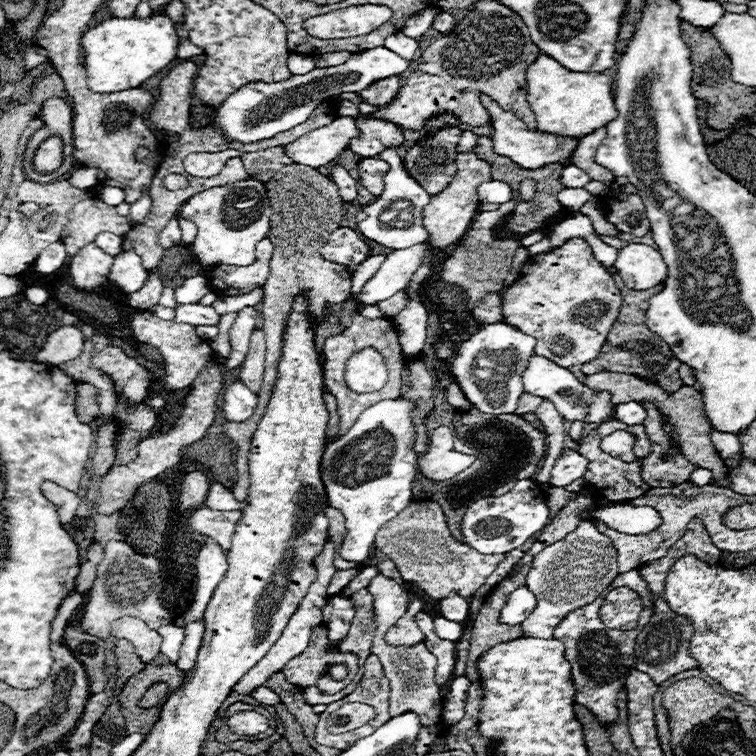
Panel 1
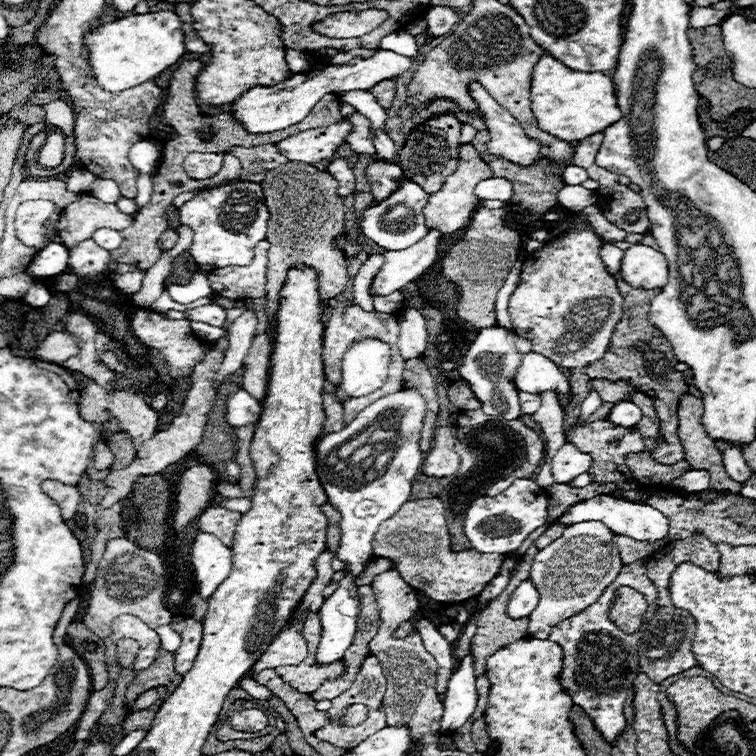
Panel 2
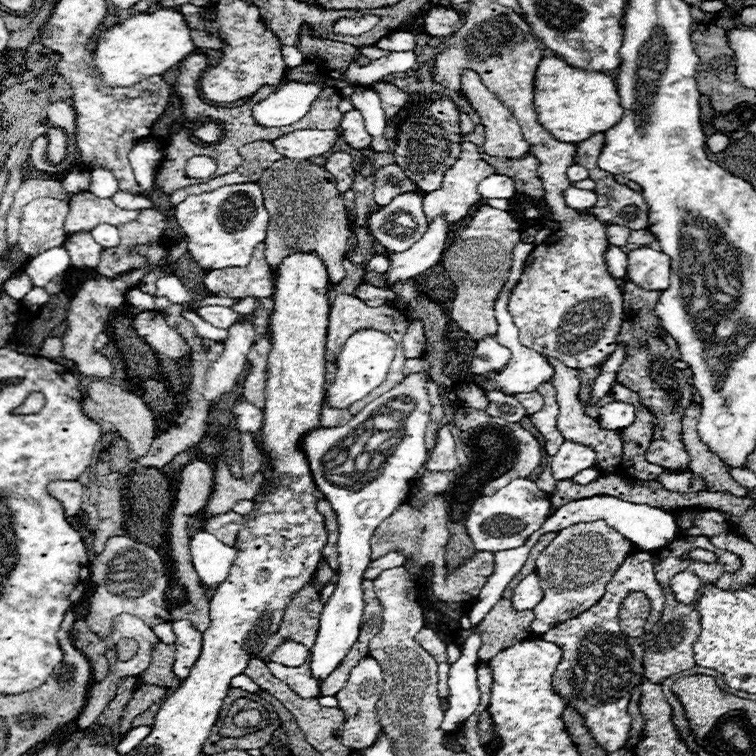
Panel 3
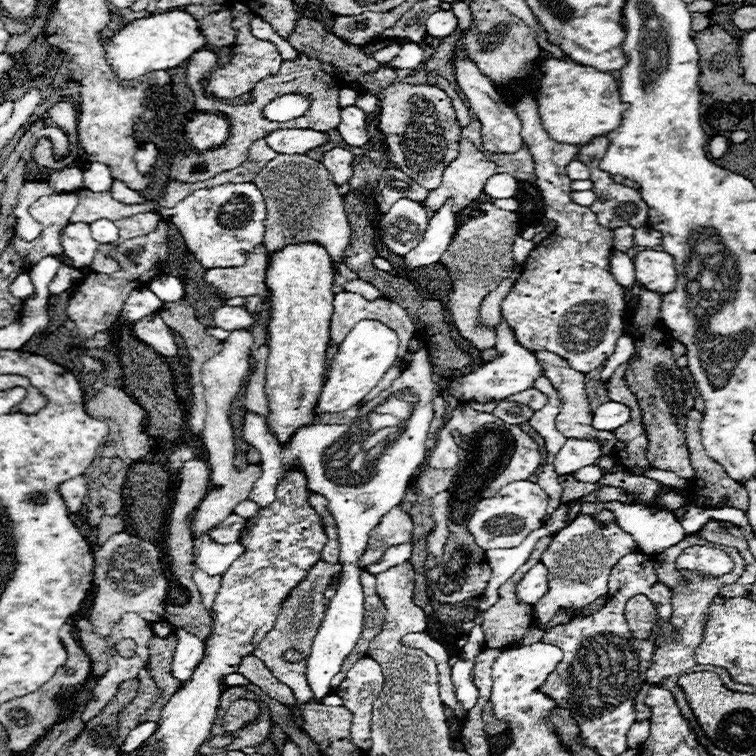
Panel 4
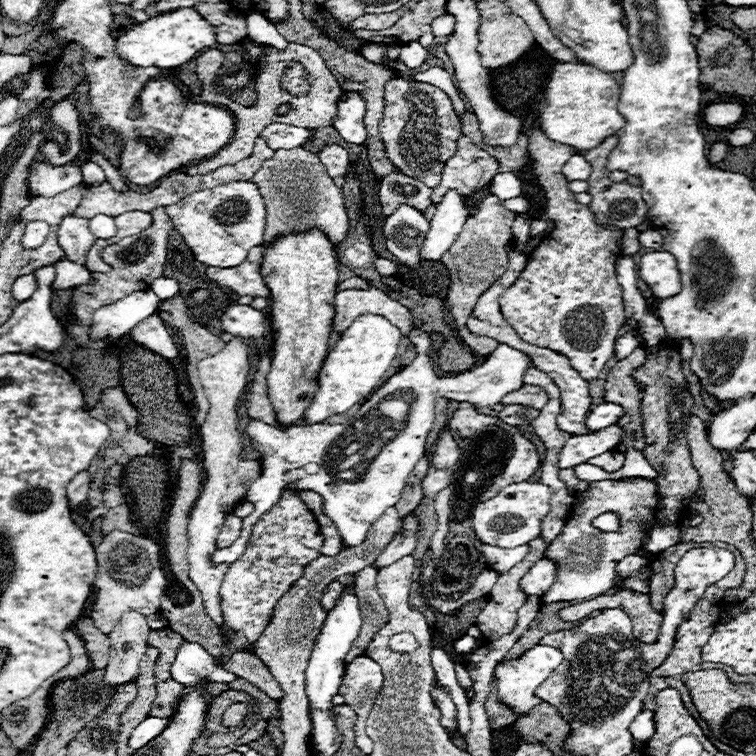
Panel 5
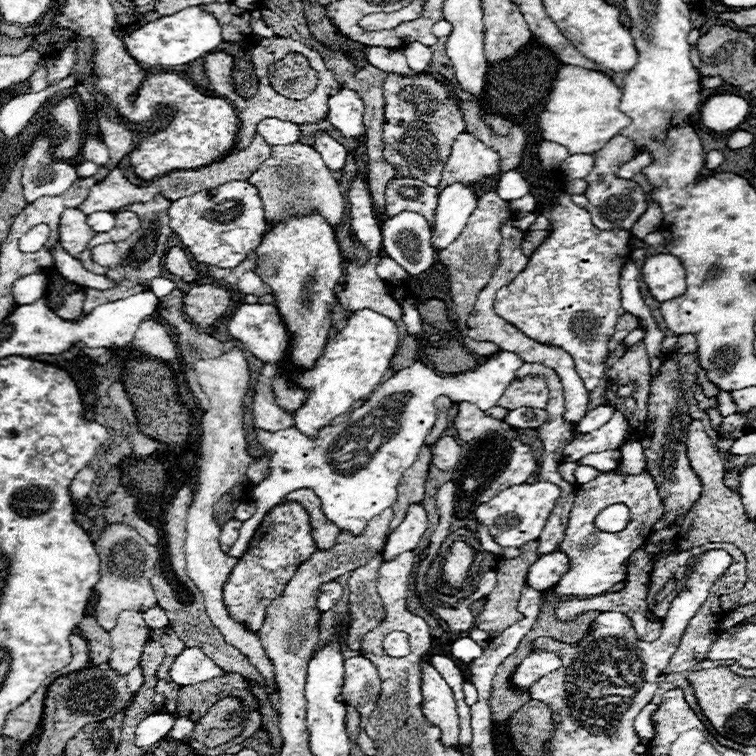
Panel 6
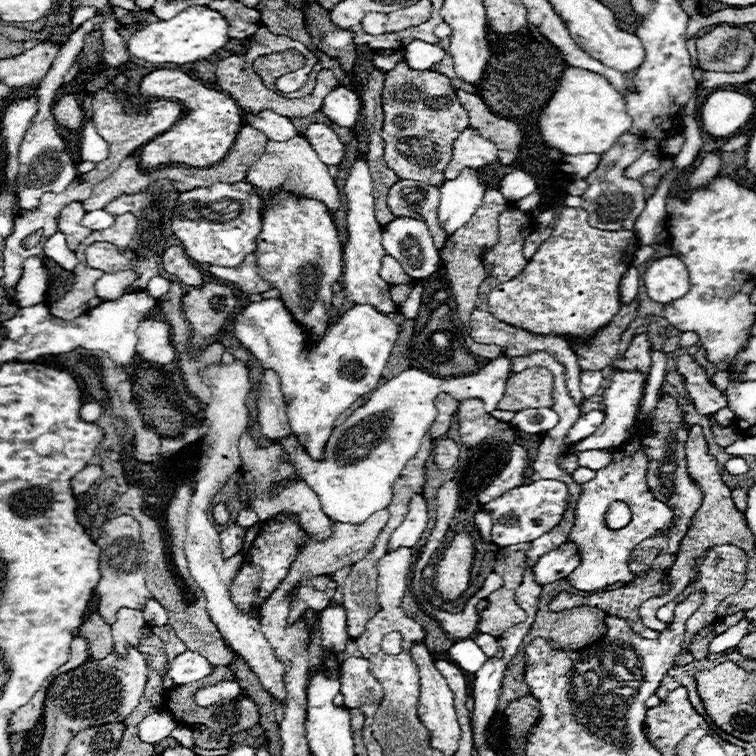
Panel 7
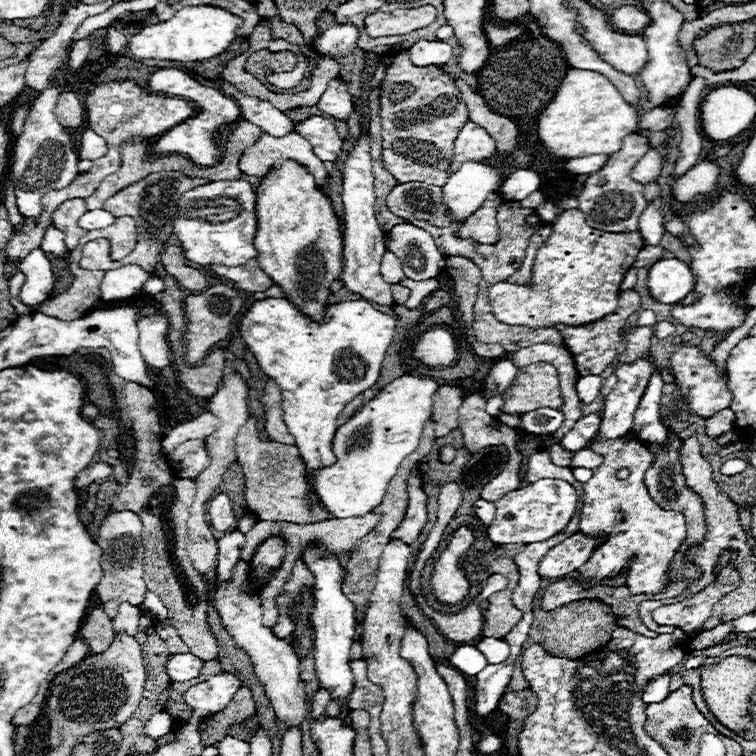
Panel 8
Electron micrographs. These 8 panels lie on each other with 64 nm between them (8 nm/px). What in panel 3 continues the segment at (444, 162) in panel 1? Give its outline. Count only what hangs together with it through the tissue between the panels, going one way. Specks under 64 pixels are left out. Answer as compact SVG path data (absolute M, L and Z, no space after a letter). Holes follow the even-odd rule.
M434 94L430 100L430 108L412 108L412 122L402 122L398 128L394 160L404 170L404 174L420 186L422 192L434 192L440 188L444 172L452 168L456 158L460 156L460 122L458 110L448 96Z

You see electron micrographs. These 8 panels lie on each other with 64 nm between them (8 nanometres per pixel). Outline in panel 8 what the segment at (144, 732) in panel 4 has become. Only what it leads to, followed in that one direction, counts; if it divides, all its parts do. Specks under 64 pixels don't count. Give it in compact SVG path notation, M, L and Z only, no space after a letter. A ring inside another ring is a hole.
M160 712L156 716L152 716L152 720L148 720L148 724L144 726L146 734L152 738L160 738L168 732L174 730L174 718L168 712Z

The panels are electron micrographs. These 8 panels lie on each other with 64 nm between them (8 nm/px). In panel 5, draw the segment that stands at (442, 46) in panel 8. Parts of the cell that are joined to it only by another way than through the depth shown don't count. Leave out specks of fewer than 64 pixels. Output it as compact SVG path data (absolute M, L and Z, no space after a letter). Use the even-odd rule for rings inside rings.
M416 42L404 44L402 50L400 50L400 60L402 60L408 68L412 68L412 70L420 68L420 66L426 62L426 58L428 58L428 50L426 50L424 46L416 44Z

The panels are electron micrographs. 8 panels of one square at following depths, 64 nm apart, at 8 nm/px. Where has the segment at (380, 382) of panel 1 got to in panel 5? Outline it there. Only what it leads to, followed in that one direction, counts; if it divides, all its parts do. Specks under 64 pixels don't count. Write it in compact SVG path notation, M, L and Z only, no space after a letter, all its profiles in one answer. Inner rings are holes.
M362 314L358 316L348 330L342 332L338 342L330 348L320 372L318 372L318 392L312 400L312 406L304 410L302 426L312 426L326 422L334 414L348 412L356 402L368 398L380 384L384 372L390 368L392 360L398 354L400 330L390 324L384 316Z

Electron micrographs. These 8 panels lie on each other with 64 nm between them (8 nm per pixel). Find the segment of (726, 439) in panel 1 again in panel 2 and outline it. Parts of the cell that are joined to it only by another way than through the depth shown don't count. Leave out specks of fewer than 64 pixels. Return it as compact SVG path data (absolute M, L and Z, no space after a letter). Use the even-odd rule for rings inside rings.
M718 442L716 444L718 450L722 452L722 458L724 458L724 466L726 466L726 472L732 480L736 482L748 482L750 476L752 476L752 470L746 466L744 458L742 458L742 452L738 448L726 448L724 442Z

